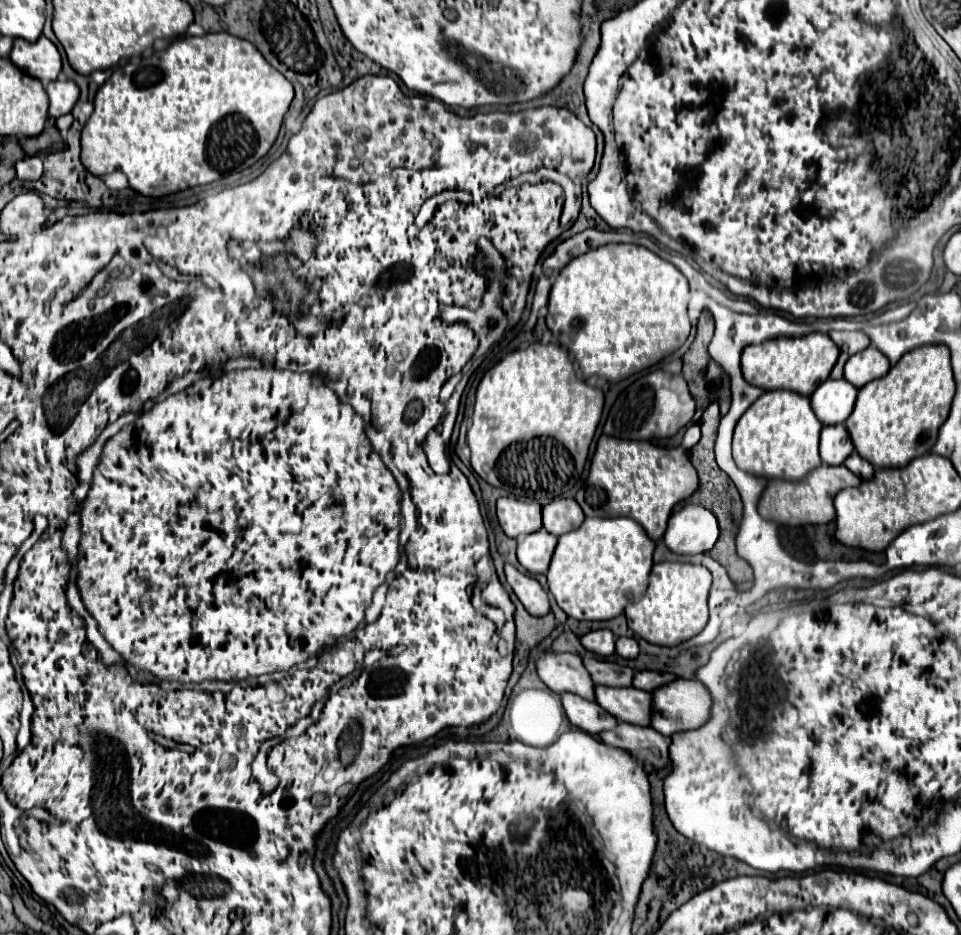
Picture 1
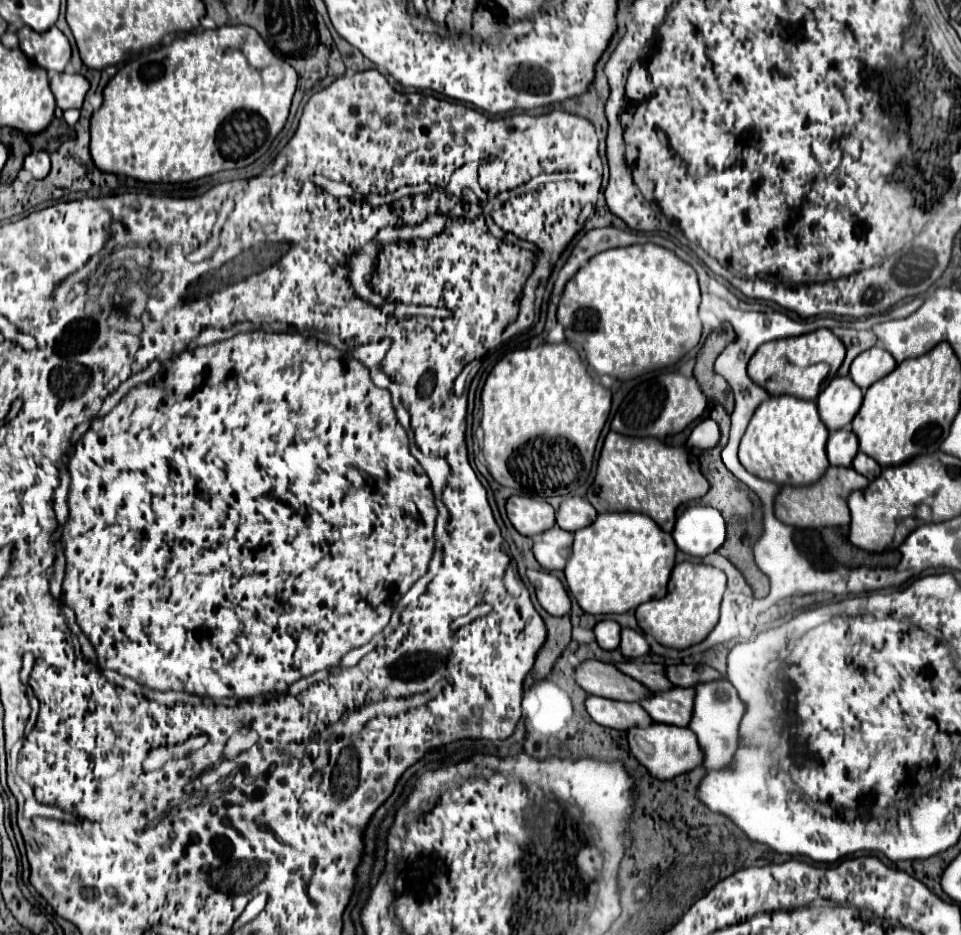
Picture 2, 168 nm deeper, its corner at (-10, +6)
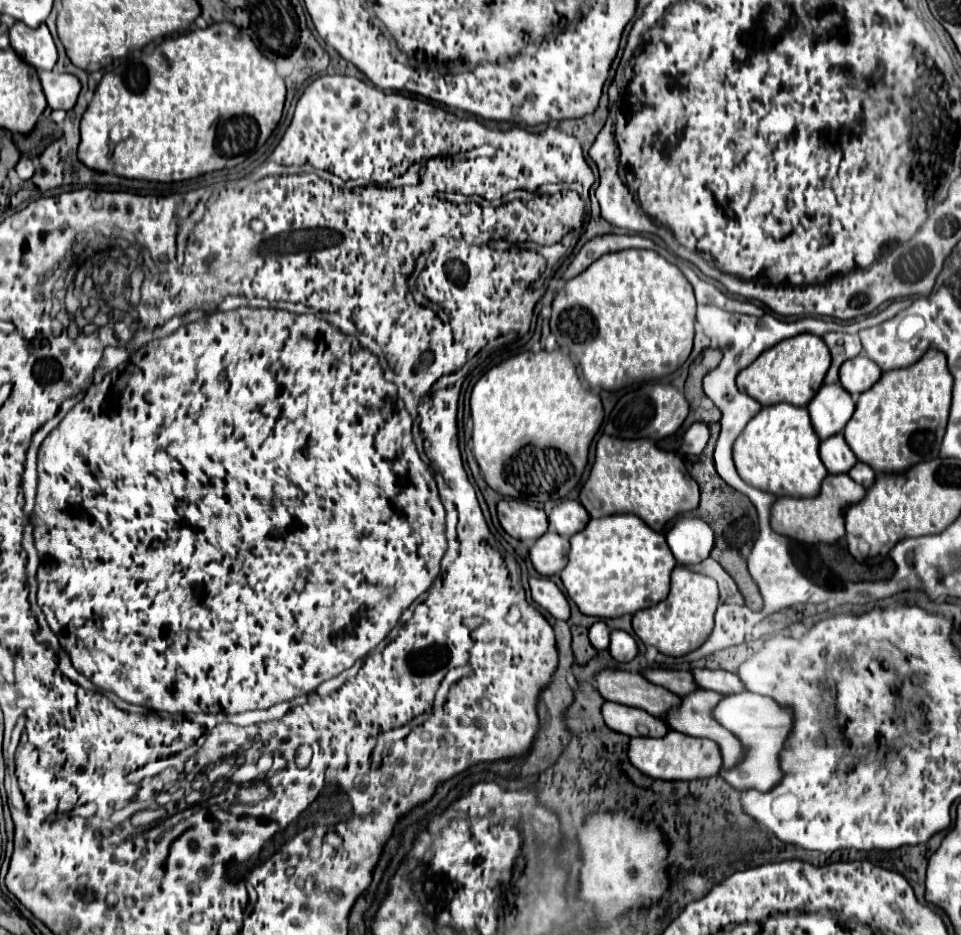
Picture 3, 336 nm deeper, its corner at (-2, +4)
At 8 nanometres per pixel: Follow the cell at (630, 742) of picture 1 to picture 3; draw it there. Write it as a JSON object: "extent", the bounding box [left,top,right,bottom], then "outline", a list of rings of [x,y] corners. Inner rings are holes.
{"extent":[628,730,722,780],"outline":[[[670,730],[662,738],[632,738],[628,746],[630,762],[646,776],[656,780],[692,780],[718,774],[722,756],[718,746],[708,738],[694,738]]]}

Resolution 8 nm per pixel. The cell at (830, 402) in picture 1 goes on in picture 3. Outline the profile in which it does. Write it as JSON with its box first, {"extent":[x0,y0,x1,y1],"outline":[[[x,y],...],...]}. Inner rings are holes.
{"extent":[806,384,854,440],"outline":[[[824,384],[806,406],[820,440],[842,432],[854,412],[854,398],[842,384]]]}

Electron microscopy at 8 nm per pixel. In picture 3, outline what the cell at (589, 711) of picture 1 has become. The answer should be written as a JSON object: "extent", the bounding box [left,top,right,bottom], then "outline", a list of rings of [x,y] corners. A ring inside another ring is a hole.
{"extent":[602,702,668,736],"outline":[[[604,702],[602,704],[602,718],[606,722],[608,728],[626,734],[626,736],[664,736],[668,732],[668,726],[640,710],[640,708],[630,708],[630,706],[622,706],[622,704],[614,704],[614,702]]]}

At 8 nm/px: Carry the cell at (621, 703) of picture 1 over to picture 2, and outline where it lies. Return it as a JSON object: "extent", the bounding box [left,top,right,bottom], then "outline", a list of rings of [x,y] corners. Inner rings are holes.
{"extent":[640,688,694,728],"outline":[[[672,688],[668,692],[656,692],[652,698],[640,702],[640,706],[644,706],[644,710],[654,718],[654,722],[686,728],[692,720],[694,690]]]}

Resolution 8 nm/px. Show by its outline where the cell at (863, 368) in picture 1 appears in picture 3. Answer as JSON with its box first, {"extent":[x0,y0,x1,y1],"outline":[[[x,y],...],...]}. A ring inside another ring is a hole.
{"extent":[840,354,882,394],"outline":[[[860,354],[848,362],[842,364],[840,368],[840,384],[852,394],[862,394],[868,388],[872,388],[882,376],[880,366],[874,360],[868,360],[868,356]]]}

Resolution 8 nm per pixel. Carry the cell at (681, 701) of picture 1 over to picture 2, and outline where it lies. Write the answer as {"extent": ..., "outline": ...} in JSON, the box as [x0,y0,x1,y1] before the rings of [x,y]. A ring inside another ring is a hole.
{"extent":[688,678,746,770],"outline":[[[726,678],[696,686],[694,716],[688,728],[696,732],[698,742],[706,754],[704,760],[706,770],[726,770],[726,766],[732,766],[736,750],[740,746],[740,720],[744,712],[746,712],[746,704],[740,700],[736,688]]]}

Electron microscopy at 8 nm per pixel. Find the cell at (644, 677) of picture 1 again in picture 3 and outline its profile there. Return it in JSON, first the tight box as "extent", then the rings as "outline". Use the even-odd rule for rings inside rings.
{"extent":[692,668,744,694],"outline":[[[696,668],[692,670],[692,676],[696,680],[696,686],[704,690],[714,690],[718,694],[732,694],[732,692],[744,690],[738,676],[726,670],[698,670]]]}

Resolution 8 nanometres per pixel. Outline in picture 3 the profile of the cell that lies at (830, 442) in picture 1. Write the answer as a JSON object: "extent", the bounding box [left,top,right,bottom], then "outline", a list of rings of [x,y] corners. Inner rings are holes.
{"extent":[820,434,856,474],"outline":[[[834,434],[820,442],[820,458],[830,474],[848,472],[852,464],[856,464],[856,456],[852,454],[842,434]]]}

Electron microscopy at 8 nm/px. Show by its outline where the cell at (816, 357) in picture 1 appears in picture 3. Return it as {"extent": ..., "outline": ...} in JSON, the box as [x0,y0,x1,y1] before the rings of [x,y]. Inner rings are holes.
{"extent":[736,334,830,406],"outline":[[[800,334],[782,340],[772,350],[762,352],[740,376],[736,378],[738,388],[758,400],[762,406],[772,406],[776,402],[788,402],[794,406],[806,406],[824,382],[830,368],[830,352],[822,338],[816,334]]]}

